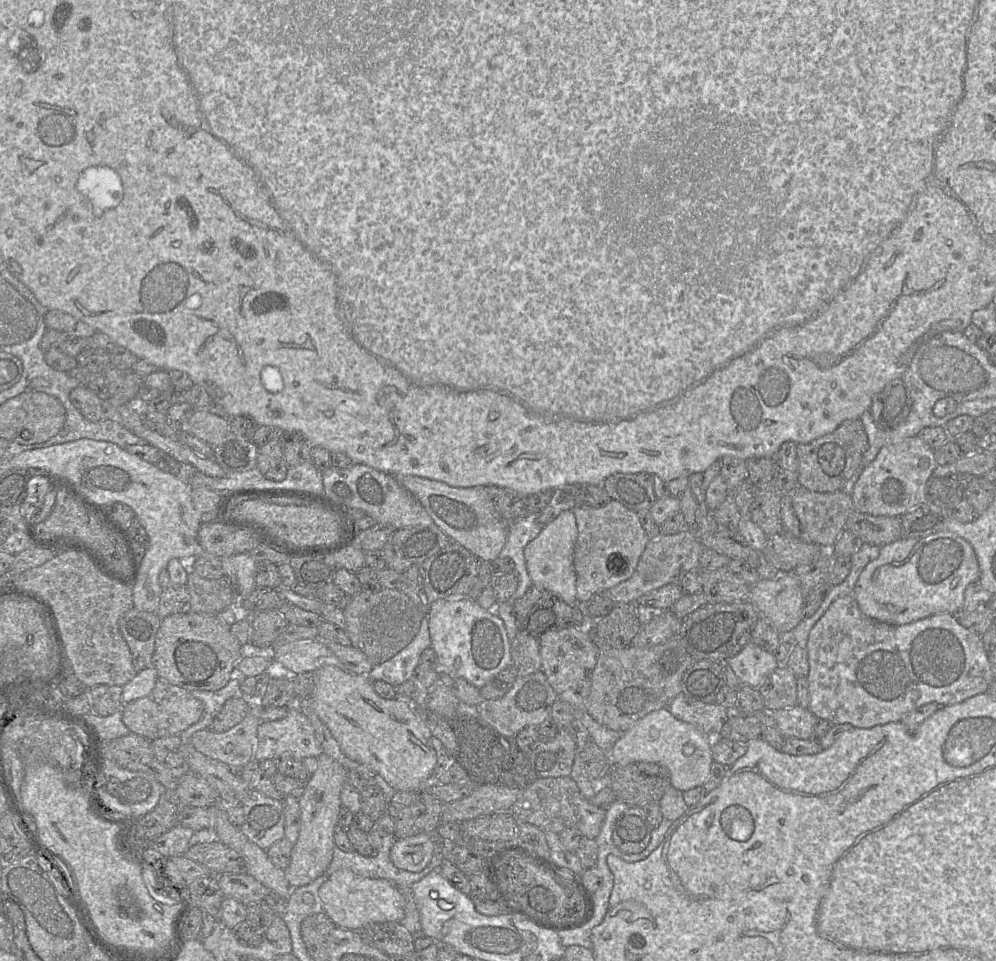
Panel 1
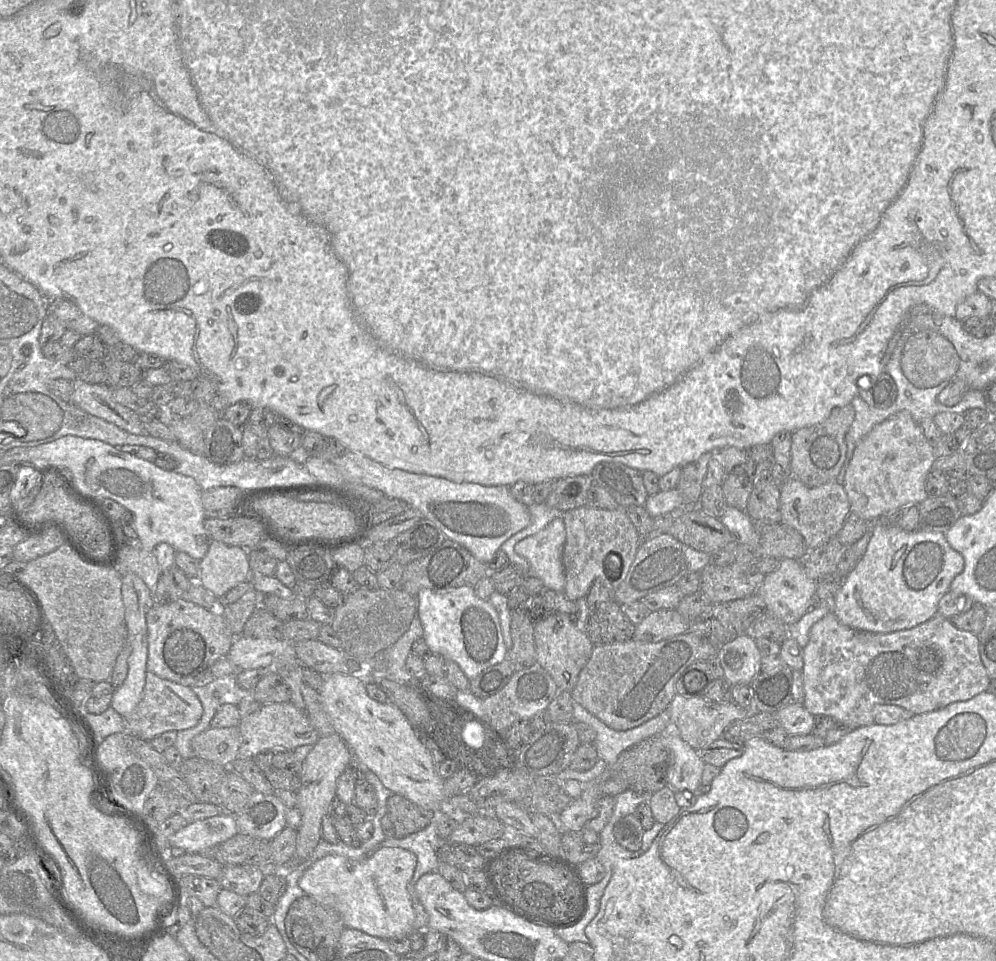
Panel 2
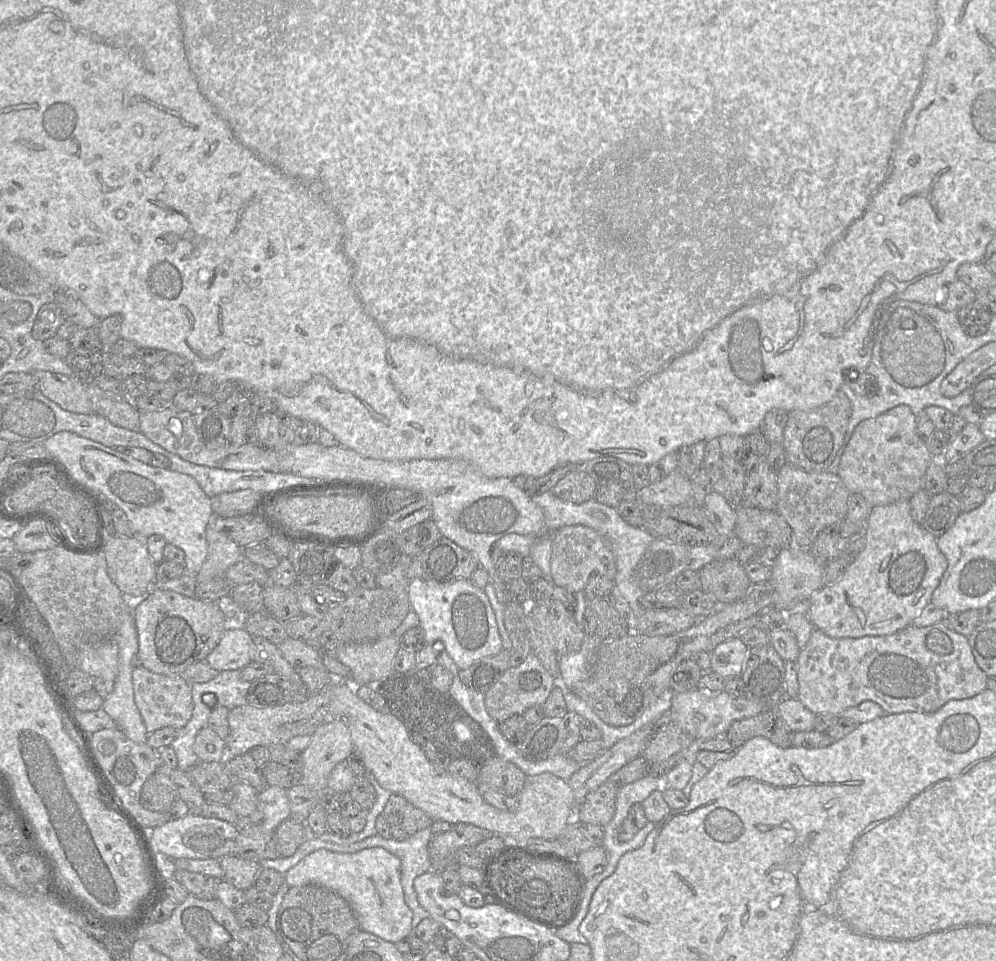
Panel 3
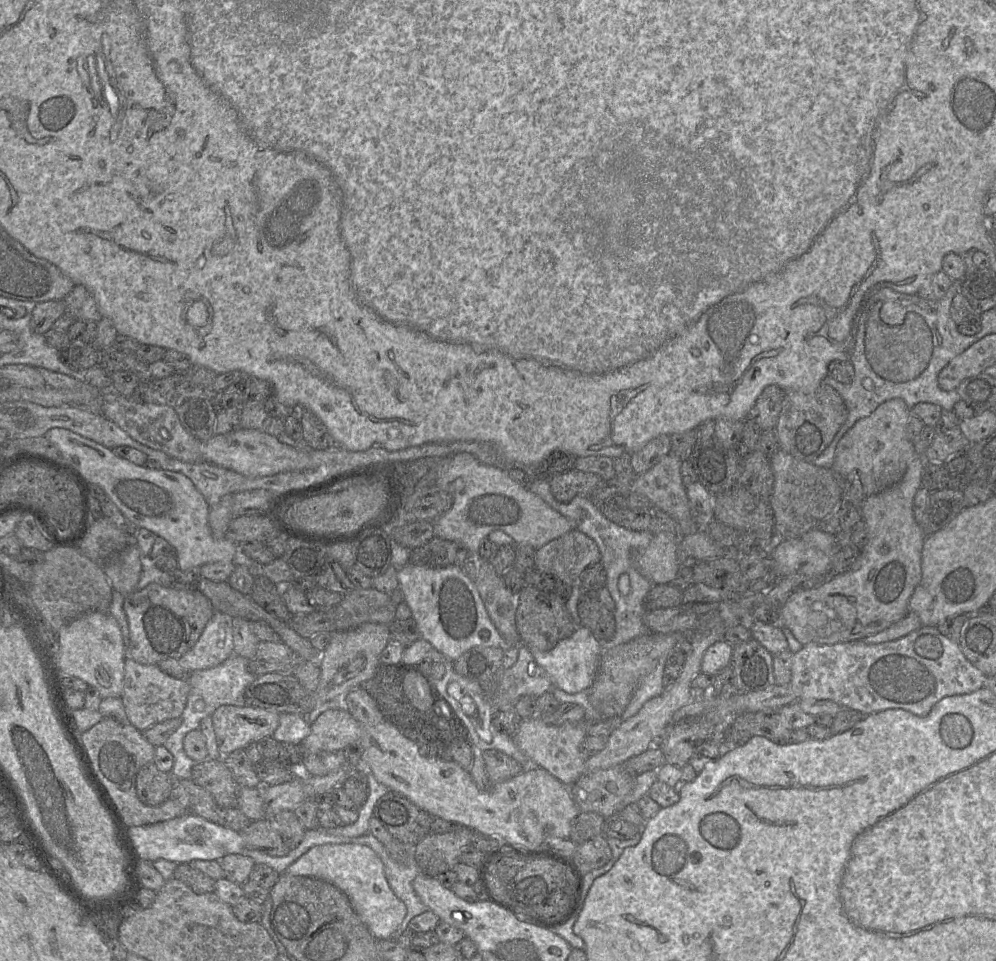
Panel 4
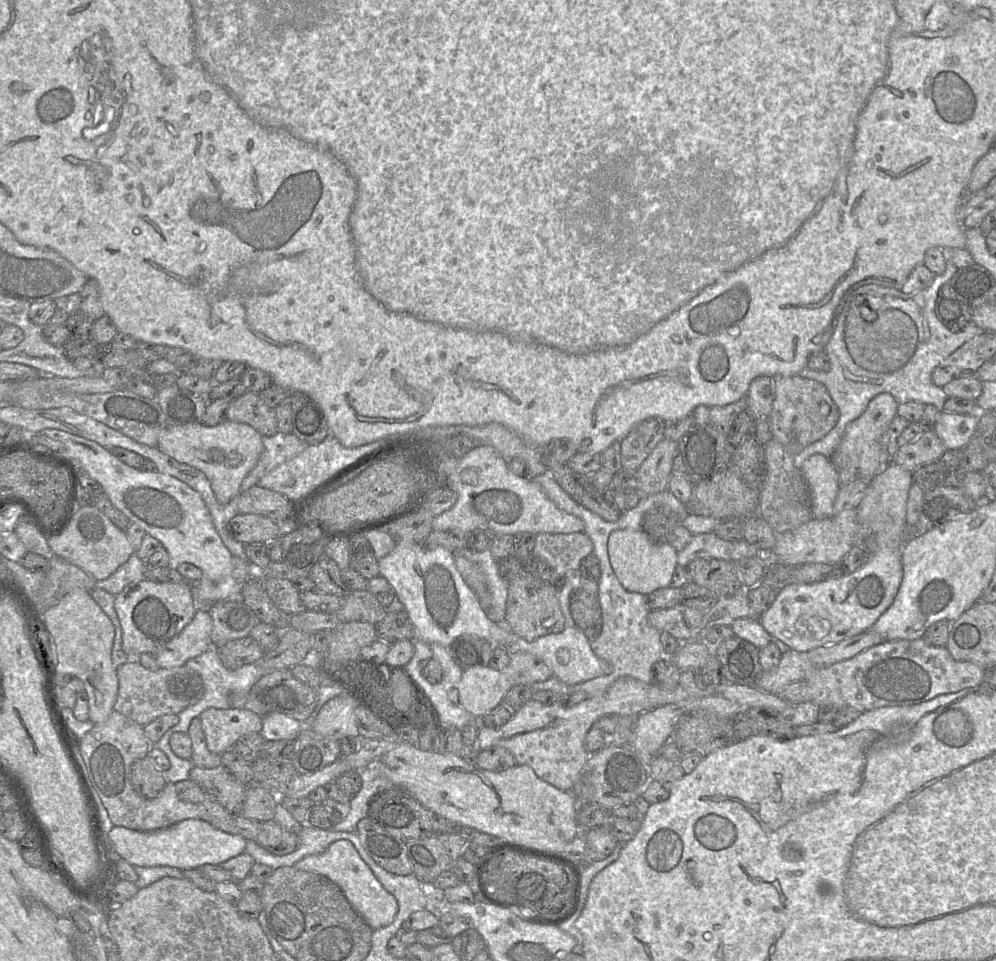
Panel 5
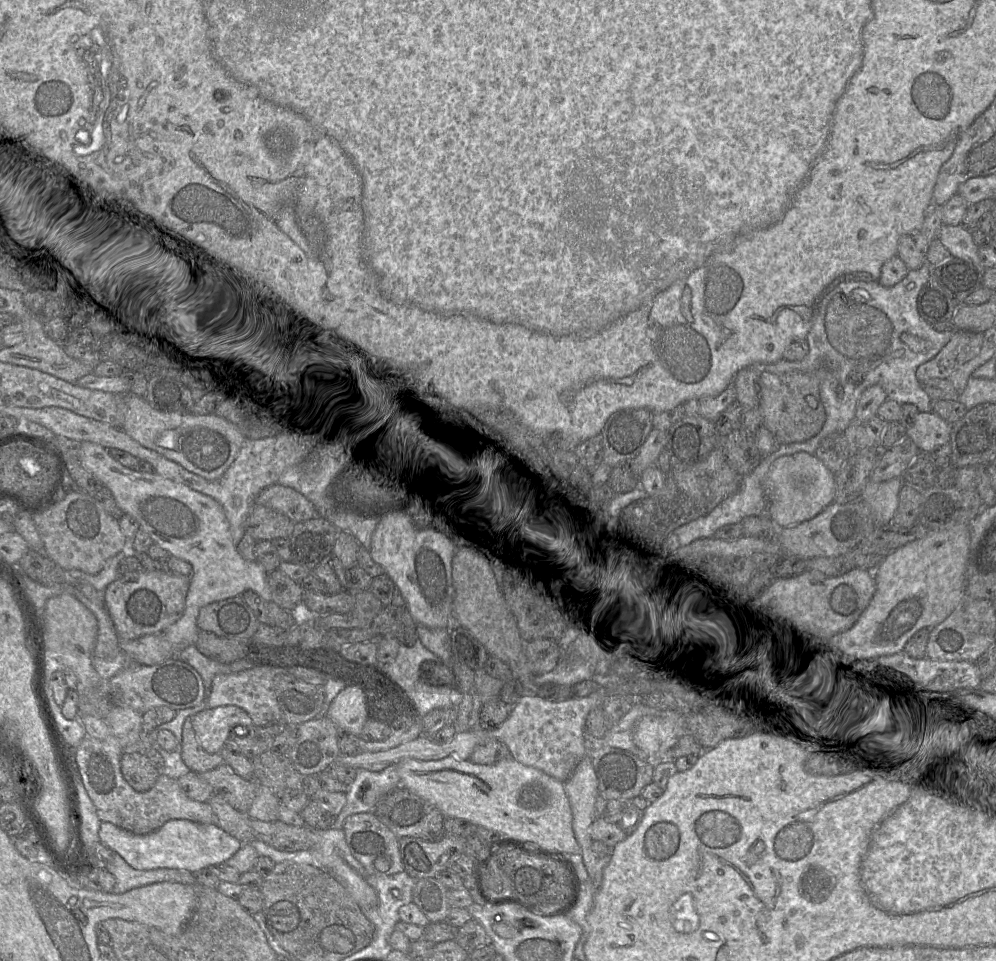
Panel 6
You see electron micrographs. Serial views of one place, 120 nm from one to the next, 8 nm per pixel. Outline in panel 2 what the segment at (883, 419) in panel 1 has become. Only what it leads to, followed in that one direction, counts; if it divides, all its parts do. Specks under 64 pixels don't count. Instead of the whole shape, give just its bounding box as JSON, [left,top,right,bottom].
[857,372,898,409]

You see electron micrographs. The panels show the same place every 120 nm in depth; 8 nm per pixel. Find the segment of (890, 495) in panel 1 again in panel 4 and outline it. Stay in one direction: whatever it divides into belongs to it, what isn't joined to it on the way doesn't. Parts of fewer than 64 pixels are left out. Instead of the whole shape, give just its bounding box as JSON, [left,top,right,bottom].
[832,398,916,497]

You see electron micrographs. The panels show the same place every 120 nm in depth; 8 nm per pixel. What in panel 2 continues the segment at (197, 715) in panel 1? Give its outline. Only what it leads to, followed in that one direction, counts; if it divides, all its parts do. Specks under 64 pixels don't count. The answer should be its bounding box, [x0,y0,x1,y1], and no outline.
[123,671,202,741]

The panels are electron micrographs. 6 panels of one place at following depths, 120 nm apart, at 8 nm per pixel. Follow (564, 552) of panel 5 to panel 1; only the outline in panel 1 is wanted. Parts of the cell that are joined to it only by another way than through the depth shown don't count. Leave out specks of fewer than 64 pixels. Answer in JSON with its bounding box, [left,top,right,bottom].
[573,500,649,603]

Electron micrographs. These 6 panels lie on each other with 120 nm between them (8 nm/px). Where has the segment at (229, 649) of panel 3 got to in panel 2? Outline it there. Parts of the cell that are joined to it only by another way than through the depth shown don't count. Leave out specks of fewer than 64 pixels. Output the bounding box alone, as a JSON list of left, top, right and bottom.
[226,636,297,671]

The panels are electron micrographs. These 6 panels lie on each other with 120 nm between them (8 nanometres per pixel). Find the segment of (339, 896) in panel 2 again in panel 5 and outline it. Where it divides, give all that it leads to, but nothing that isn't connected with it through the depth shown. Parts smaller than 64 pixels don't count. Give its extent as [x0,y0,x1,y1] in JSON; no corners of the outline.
[294,840,398,929]

